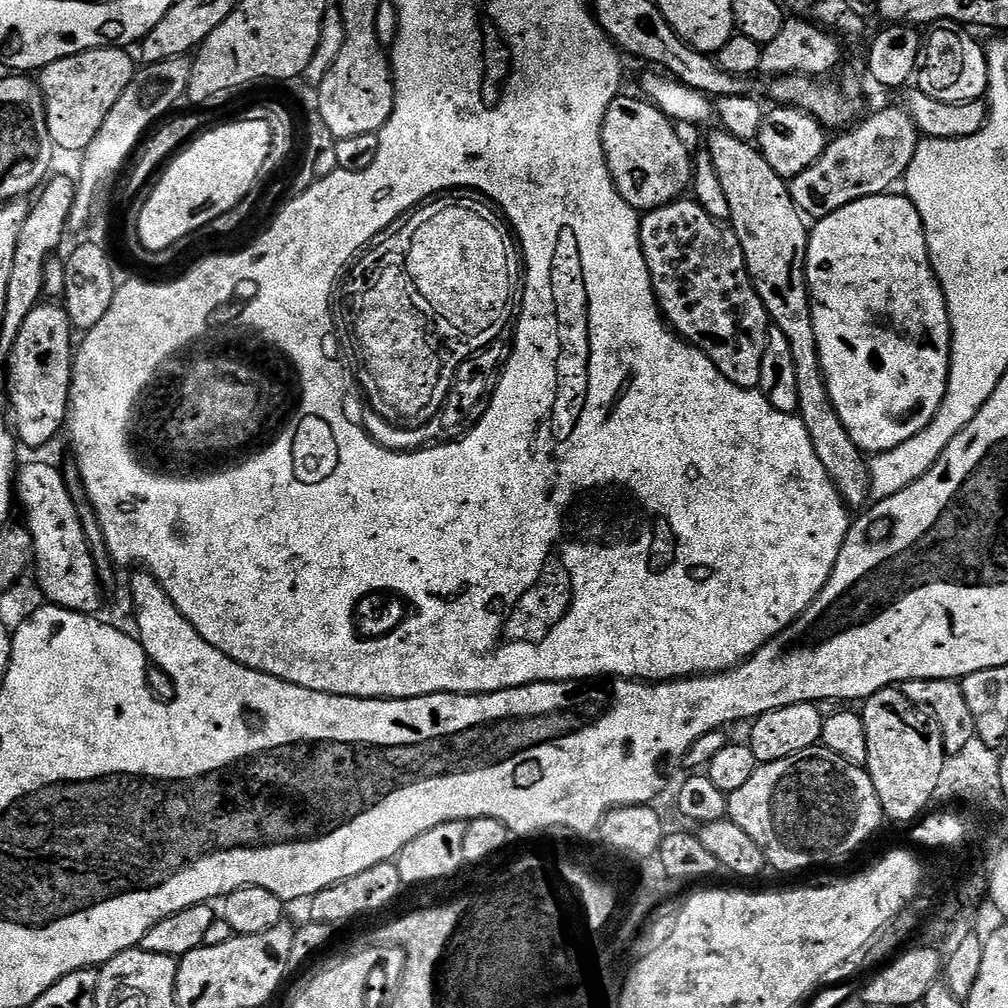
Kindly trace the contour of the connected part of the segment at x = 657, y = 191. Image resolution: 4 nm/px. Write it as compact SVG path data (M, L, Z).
M621 94L610 102L602 126L602 146L608 169L622 198L632 208L661 208L689 191L694 156L679 136L677 125L643 98Z

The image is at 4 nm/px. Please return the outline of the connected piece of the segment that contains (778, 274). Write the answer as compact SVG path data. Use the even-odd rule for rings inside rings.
M716 130L708 140L706 151L710 162L714 162L714 174L718 174L722 190L730 202L730 227L738 234L738 242L742 242L742 254L746 258L754 290L758 298L762 298L762 306L766 306L769 321L782 330L782 334L786 334L786 342L790 342L794 370L798 370L800 421L806 430L810 430L810 442L814 442L814 450L844 503L852 510L863 509L870 500L869 457L857 446L854 438L850 438L842 418L838 418L838 410L834 410L830 402L814 338L812 298L808 294L808 275L804 272L809 225L790 194L789 181L774 174L770 162L766 162L755 143Z

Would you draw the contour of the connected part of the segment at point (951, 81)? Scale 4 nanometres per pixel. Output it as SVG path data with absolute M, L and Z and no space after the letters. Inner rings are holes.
M940 20L927 29L922 40L922 59L915 83L938 102L974 102L984 100L988 90L988 53L985 45L971 36L967 27L951 20Z

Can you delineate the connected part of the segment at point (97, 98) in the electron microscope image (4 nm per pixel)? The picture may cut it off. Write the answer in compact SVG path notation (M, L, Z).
M95 48L67 56L39 69L38 83L40 92L44 96L46 126L52 139L53 149L60 151L61 148L64 152L82 154L90 146L90 142L94 142L94 134L98 134L98 130L102 130L102 122L106 122L106 114L114 110L114 102L122 98L126 86L130 86L130 82L136 76L138 64L134 56L132 61L130 53L131 51L122 48Z

